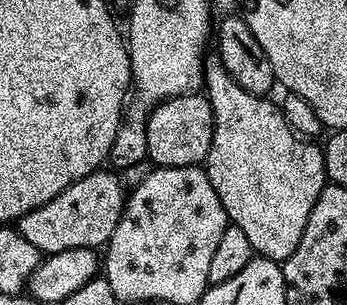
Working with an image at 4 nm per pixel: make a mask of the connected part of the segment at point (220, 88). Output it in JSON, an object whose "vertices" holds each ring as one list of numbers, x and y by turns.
{"vertices":[[209,53,204,59,203,89,214,116,212,143,206,159,210,184,214,184,218,200,222,200,229,223,242,228,253,251,261,258,272,258,282,264,291,256,294,248,298,248,306,220,310,220,310,211,314,209,314,200,318,200,325,188,323,149,315,141,295,134,286,124,283,109,277,103,275,106,271,97,251,94,246,92,246,88,238,88,235,80,224,71,219,53]]}

